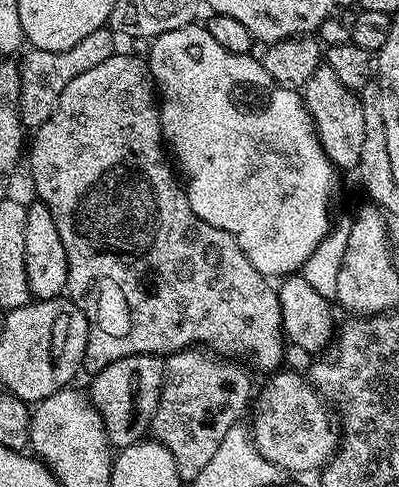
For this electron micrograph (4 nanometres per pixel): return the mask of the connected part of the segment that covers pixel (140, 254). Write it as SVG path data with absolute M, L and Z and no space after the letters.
M117 52L110 56L110 60L102 60L98 68L90 68L90 72L82 72L82 76L74 76L74 80L66 84L54 112L43 124L35 127L33 134L36 135L32 138L28 166L32 169L32 186L36 189L35 197L44 202L46 208L50 208L50 216L54 218L54 228L58 228L62 248L66 250L67 297L82 311L88 321L88 347L84 353L83 365L85 371L101 370L114 360L122 360L126 356L135 354L167 356L192 347L207 348L213 355L223 356L228 360L239 360L251 367L253 371L256 369L276 372L281 369L280 361L284 358L286 337L277 287L271 286L268 283L271 281L266 275L258 272L258 268L254 268L254 264L246 260L246 252L238 248L230 232L222 232L222 228L214 228L214 224L206 224L206 220L202 220L202 216L198 216L198 212L190 208L190 200L185 187L174 173L169 155L166 153L164 136L160 133L158 94L154 89L152 71L149 70L148 63L143 57L135 58L132 54Z

